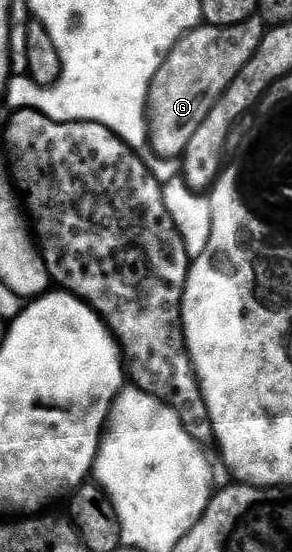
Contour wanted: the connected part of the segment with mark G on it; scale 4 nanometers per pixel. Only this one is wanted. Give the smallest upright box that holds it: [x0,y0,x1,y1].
[148,17,267,159]

